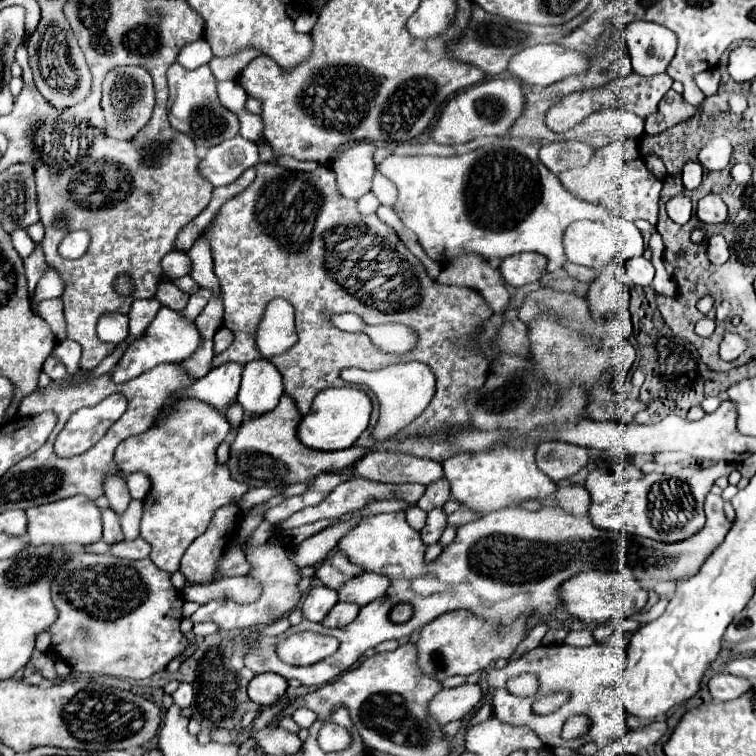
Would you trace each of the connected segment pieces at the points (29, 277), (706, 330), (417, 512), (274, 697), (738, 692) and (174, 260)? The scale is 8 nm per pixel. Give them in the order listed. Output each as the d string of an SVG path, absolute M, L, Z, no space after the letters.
M36 245L34 253L30 253L24 259L24 268L28 291L30 297L33 297L36 284L40 281L40 277L44 275L44 269L46 269L46 261L44 261L44 253L42 253L42 247L40 245Z
M704 317L702 321L696 323L696 333L700 337L710 337L714 333L714 329L716 329L716 321L710 319L710 317Z
M417 505L407 509L406 514L408 524L415 530L420 531L425 526L427 513Z
M260 673L248 685L248 695L254 703L272 705L284 697L288 681L278 673Z
M720 673L708 681L708 687L710 687L712 699L716 703L722 703L722 701L732 701L732 699L742 697L744 693L748 693L752 689L752 683L742 677L736 677L736 675Z
M172 251L172 253L164 255L164 259L162 259L162 269L168 279L178 279L178 277L188 275L190 265L192 265L190 257L184 251Z

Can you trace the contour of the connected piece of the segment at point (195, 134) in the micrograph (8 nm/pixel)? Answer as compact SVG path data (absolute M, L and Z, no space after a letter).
M174 63L168 69L168 87L170 87L168 119L172 125L176 125L178 131L186 133L198 147L210 149L210 147L238 135L240 121L238 121L236 113L224 109L224 105L220 103L218 93L216 93L216 79L212 77L212 71L208 65L188 71L180 63Z

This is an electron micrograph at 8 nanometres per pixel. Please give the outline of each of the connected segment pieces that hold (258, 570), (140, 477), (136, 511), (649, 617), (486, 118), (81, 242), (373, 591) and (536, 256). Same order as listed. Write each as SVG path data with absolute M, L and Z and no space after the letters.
M248 541L248 545L244 549L246 549L246 559L254 565L248 575L256 577L264 585L262 597L252 605L236 605L232 601L210 601L206 605L200 605L198 611L190 617L190 621L194 625L202 623L202 621L212 621L220 629L226 629L226 631L230 631L230 629L256 629L256 625L268 625L268 623L288 615L296 607L296 603L300 601L300 591L296 587L300 581L300 571L288 559L284 545L264 543L260 547L250 547L250 541Z
M132 473L126 477L132 499L144 499L150 491L150 479L144 473Z
M130 501L128 509L120 515L120 525L126 539L140 537L140 519L142 519L142 501Z
M661 598L648 612L640 612L630 616L631 619L637 621L653 621L664 613L668 605L668 600Z
M496 77L472 85L468 87L468 91L462 91L448 101L434 131L430 133L432 141L440 145L456 145L456 143L468 143L482 135L506 135L514 125L514 121L522 115L524 103L526 101L522 85L514 77Z
M72 231L72 233L68 233L68 237L62 239L58 253L64 259L78 259L86 253L88 245L90 245L90 237L86 231Z
M360 573L356 577L352 577L350 581L346 581L340 589L340 601L352 601L356 605L368 605L370 601L374 601L376 597L382 597L388 589L388 579L384 575L376 575L376 573Z
M540 253L510 255L502 259L500 273L502 273L502 279L514 287L534 283L546 273L546 257Z

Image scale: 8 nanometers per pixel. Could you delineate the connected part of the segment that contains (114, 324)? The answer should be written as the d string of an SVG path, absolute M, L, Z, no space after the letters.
M106 313L98 321L98 337L100 337L100 341L118 345L118 343L122 343L128 337L128 333L130 333L128 315Z

